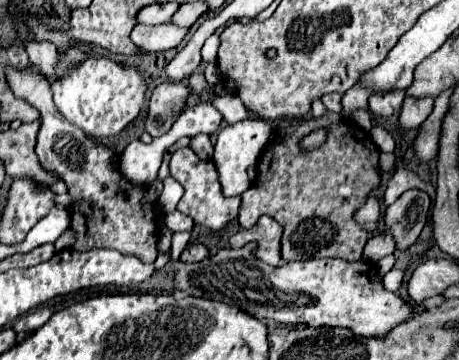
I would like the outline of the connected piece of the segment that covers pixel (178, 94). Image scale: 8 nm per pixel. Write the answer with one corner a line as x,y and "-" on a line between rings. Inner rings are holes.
166,81
152,91
146,115
146,133
160,137
170,131
172,123
180,117
186,107
190,89
184,83

